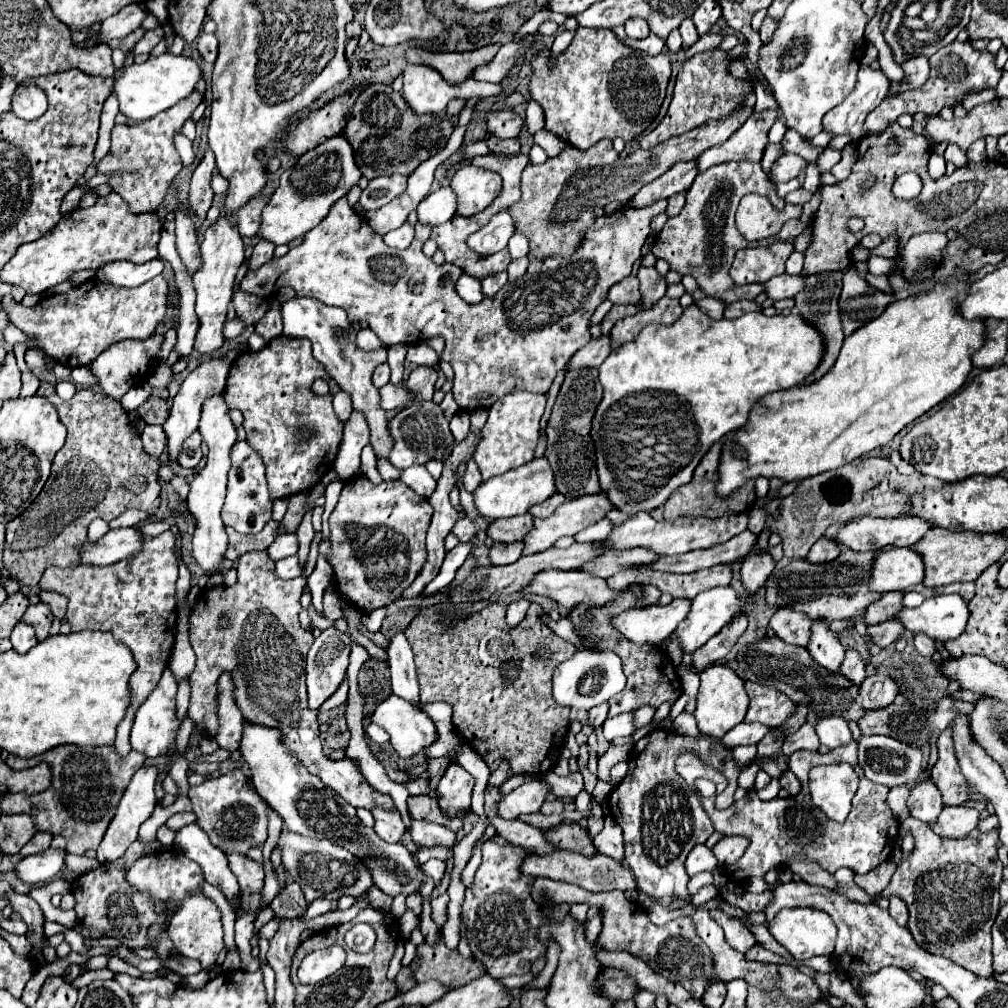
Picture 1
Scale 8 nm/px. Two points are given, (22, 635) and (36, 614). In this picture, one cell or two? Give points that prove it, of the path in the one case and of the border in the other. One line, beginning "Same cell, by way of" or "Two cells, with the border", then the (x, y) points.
Two cells, with the border (20, 622), (29, 624), (31, 627), (33, 627), (38, 642)

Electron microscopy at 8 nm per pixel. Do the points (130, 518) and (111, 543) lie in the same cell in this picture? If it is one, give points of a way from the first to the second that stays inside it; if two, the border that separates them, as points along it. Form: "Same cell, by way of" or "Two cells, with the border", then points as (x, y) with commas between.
Two cells, with the border (111, 530), (129, 527), (138, 528)

